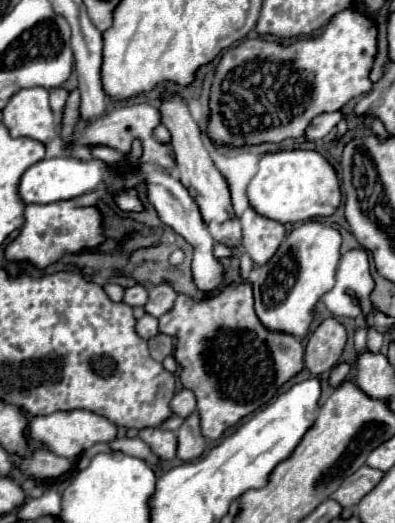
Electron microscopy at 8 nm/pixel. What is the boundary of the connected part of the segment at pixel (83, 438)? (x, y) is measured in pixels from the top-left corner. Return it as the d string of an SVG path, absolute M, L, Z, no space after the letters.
M58 411L52 415L44 415L44 417L34 417L30 421L30 437L34 441L44 443L52 453L60 455L60 457L68 457L68 459L78 459L78 455L82 455L84 451L88 451L94 443L110 443L116 439L118 435L118 427L104 419L102 415L96 415L92 411Z

